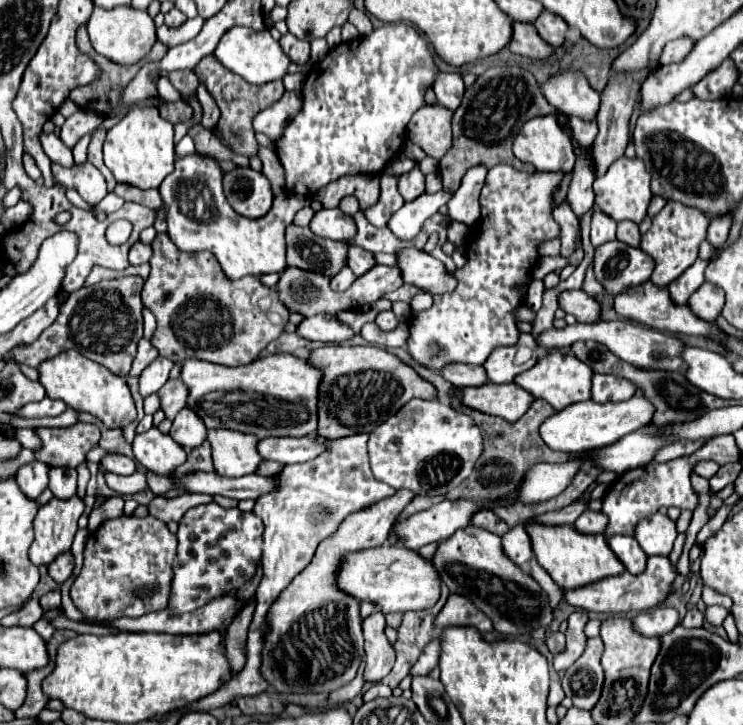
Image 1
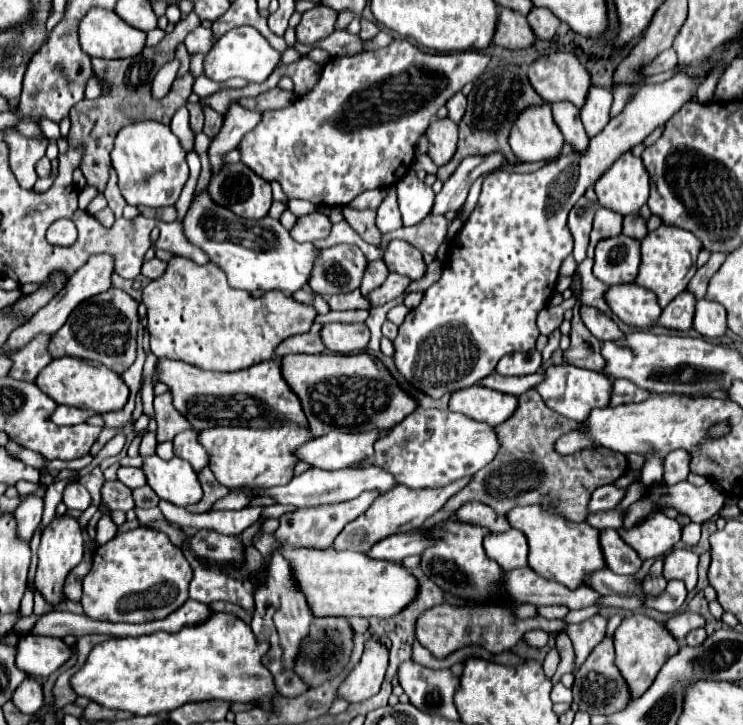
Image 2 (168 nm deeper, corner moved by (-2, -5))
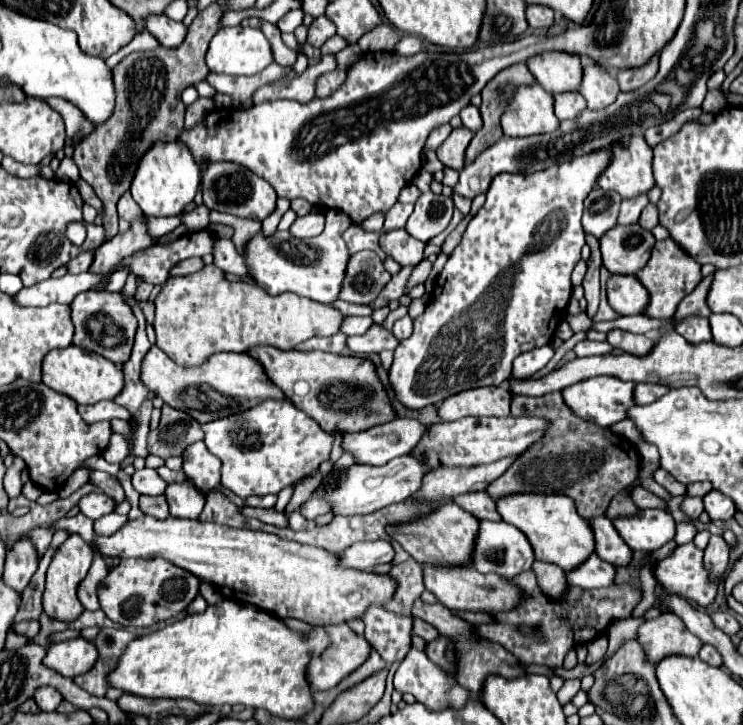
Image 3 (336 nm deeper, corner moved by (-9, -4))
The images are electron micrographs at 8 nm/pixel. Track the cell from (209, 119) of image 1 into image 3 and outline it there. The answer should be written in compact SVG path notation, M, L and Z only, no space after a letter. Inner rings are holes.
M223 27L209 43L207 55L205 55L207 67L213 73L225 73L225 75L257 75L263 71L269 63L273 63L273 53L269 47L269 41L259 29L253 27Z

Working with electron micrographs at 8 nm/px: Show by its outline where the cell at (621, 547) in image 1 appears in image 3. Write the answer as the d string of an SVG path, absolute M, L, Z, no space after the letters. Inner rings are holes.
M609 517L599 519L587 519L587 523L593 529L595 535L595 553L605 559L611 565L629 565L631 563L631 549L623 539L619 539L619 533L615 531Z

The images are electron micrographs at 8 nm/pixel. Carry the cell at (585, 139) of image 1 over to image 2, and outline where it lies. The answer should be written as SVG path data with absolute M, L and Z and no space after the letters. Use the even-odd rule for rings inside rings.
M592 86L588 100L586 100L584 108L580 110L580 120L584 124L588 138L596 136L604 128L604 124L608 124L610 106L612 106L612 92Z

